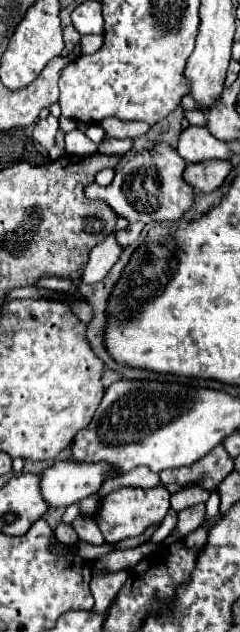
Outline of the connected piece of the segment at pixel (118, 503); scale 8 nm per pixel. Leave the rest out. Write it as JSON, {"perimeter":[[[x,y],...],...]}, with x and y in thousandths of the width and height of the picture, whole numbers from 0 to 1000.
{"perimeter":[[[667,763],[633,774],[558,774],[517,771],[417,793],[417,812],[400,812],[400,828],[442,853],[442,859],[483,859],[525,850],[592,847],[617,834],[671,829],[708,805],[708,780]]]}

